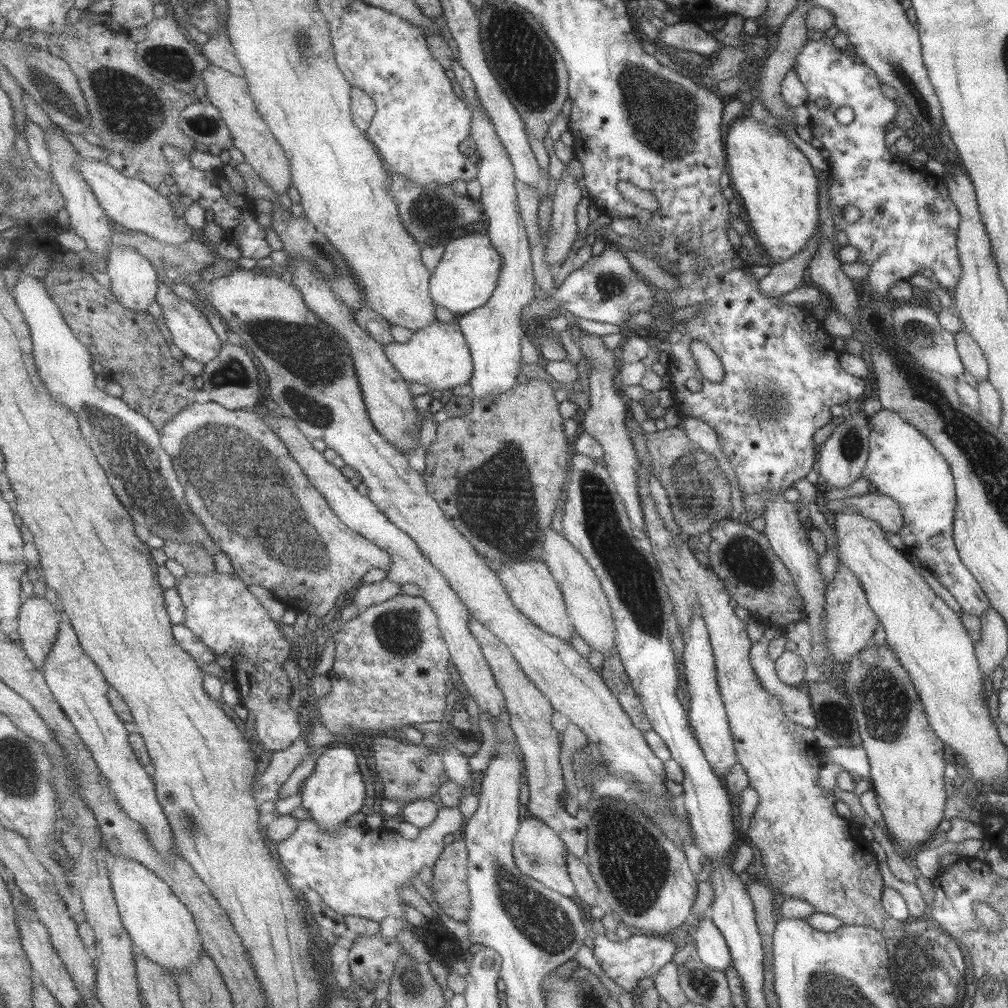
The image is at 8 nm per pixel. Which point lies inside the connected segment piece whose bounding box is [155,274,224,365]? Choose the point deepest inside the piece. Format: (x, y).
(191, 333)

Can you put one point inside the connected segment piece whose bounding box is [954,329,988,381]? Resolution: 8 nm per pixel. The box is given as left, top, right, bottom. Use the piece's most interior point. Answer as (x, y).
(971, 356)

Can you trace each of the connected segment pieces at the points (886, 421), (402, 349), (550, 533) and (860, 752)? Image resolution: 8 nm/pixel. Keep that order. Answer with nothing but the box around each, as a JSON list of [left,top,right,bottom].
[[861,408,990,617],[384,314,474,391],[545,524,616,656],[822,746,870,778]]

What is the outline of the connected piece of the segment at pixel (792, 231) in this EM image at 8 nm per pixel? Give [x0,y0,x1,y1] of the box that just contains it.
[725,117,818,264]

